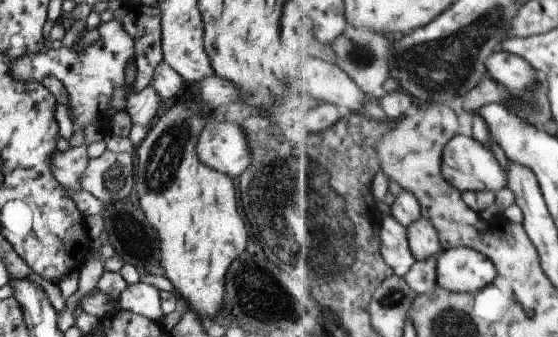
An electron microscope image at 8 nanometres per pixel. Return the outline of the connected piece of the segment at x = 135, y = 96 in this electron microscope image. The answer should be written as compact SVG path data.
M149 83L139 92L129 92L125 95L124 110L130 118L131 124L147 126L158 107L159 96Z

